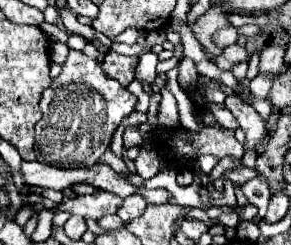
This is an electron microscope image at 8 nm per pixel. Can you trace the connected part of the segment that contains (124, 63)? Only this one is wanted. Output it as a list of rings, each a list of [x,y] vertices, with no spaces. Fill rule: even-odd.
[[[107,52],[105,62],[103,62],[103,72],[105,76],[111,76],[123,86],[129,86],[135,80],[137,64],[139,64],[139,56],[121,56],[115,52]]]

